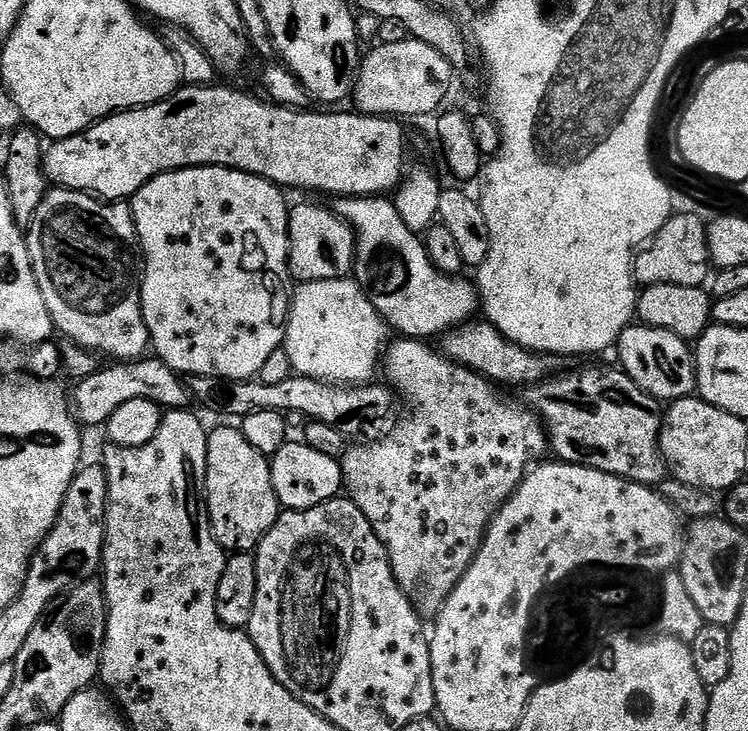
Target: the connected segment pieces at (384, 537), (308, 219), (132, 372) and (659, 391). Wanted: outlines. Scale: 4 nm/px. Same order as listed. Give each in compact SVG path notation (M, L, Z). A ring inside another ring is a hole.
M396 338L385 347L382 353L382 376L384 372L385 378L389 380L385 381L391 385L395 395L401 401L408 400L409 406L412 407L412 413L392 433L389 431L371 442L357 443L360 444L357 448L349 447L340 460L340 471L344 474L343 487L346 489L347 499L353 500L360 507L362 514L370 522L374 534L378 534L388 555L388 562L392 567L392 574L398 586L404 591L404 595L408 597L413 608L421 617L432 618L439 612L441 606L444 605L444 599L451 594L454 586L462 578L462 574L470 566L472 559L476 557L476 551L480 549L480 543L484 541L484 534L488 531L488 523L500 506L510 499L512 493L516 491L516 487L529 471L528 460L532 460L531 462L543 461L545 459L544 451L546 453L549 451L550 441L544 425L541 424L540 418L535 412L527 407L519 408L518 405L503 400L496 393L499 391L483 376L479 376L477 372L471 372L469 368L461 368L459 364L449 360L439 351L436 353L424 344L427 343L420 338Z
M320 204L291 205L288 214L288 270L291 279L309 284L323 280L339 280L353 271L356 259L356 240L347 221L340 219L331 207L323 208Z
M141 358L131 362L112 362L109 368L100 366L96 372L81 379L70 396L74 415L83 427L107 425L110 414L118 410L125 402L134 402L134 398L146 398L154 402L161 410L184 410L189 407L190 388L183 384L178 373L166 366L159 358Z
M630 326L620 335L619 367L644 392L649 392L657 402L671 402L691 397L696 392L696 362L689 341L647 326Z

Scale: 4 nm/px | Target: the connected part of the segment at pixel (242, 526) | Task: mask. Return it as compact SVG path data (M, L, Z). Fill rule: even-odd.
M239 427L211 429L208 432L202 488L206 493L208 525L212 527L220 547L228 554L255 553L282 511L280 499L274 494L269 457L254 450Z

